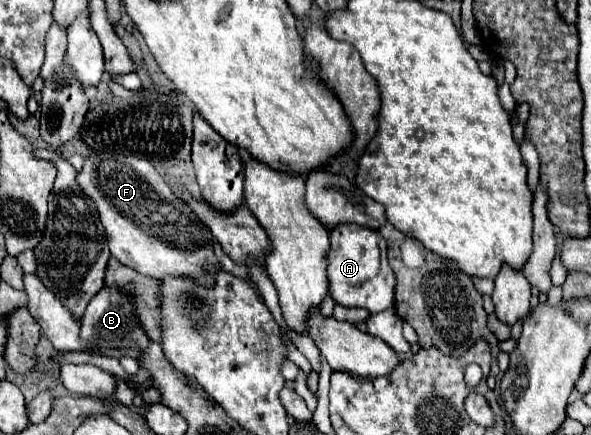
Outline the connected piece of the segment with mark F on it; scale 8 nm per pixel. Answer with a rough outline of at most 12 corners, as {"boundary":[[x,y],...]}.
{"boundary":[[149,161],[77,175],[117,261],[215,285],[215,237]]}

